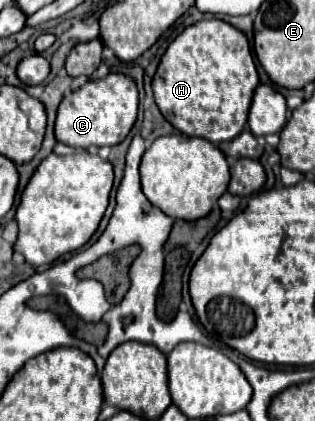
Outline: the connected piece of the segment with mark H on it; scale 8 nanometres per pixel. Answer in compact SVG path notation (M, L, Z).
M201 19L185 27L167 47L153 75L153 97L177 131L219 145L243 131L257 83L247 37L221 19Z

